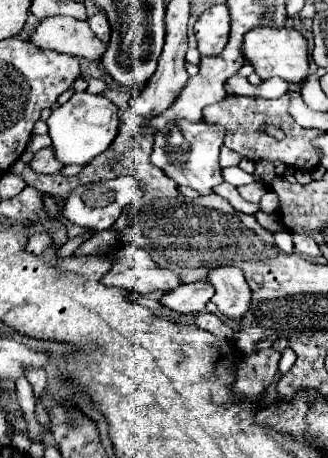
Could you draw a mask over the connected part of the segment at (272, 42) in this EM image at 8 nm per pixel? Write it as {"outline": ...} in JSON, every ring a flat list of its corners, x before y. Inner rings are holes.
{"outline":[[257,26,253,30,249,30,243,38,243,46,241,46,243,58,247,64,253,66,255,74,259,78,273,78,279,76,287,82,293,84,301,84,307,78,307,42,303,38,301,32,297,32,293,26,285,26,285,28,269,28,269,26]]}

